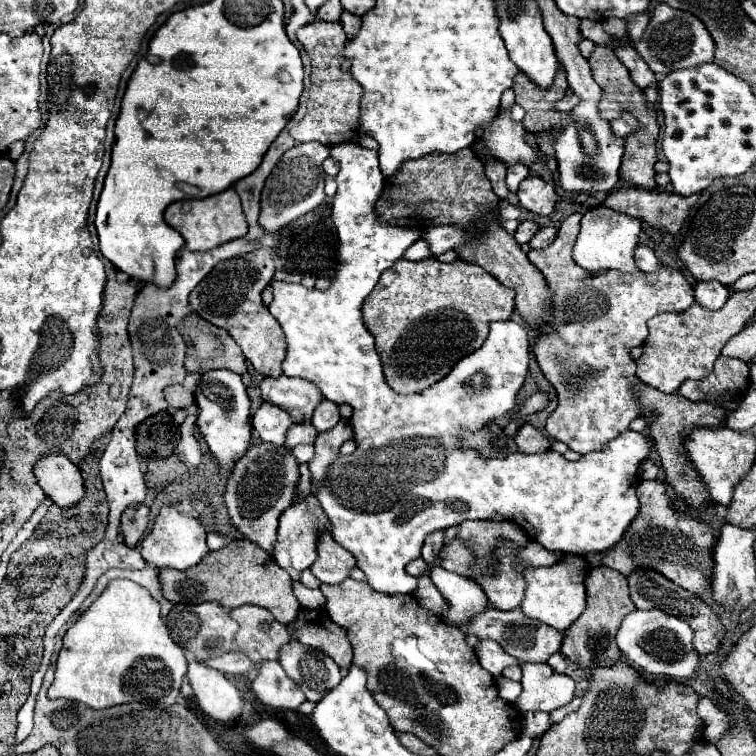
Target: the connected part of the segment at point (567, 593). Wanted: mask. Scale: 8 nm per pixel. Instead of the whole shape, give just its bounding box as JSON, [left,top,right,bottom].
[521,553,591,631]

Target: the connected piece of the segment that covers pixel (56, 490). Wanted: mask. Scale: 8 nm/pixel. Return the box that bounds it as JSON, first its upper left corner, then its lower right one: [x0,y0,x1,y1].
[33,455,85,507]

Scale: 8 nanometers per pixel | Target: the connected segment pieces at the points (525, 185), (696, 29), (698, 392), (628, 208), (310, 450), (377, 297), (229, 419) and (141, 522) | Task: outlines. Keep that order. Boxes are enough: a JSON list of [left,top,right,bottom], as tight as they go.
[[517,175,557,215],[635,3,715,77],[677,357,749,401],[603,187,701,233],[292,443,314,464],[363,259,515,395],[195,369,251,471],[121,505,149,547]]

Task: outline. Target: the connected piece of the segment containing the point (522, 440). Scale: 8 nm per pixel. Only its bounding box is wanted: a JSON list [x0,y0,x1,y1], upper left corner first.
[515,423,549,453]

